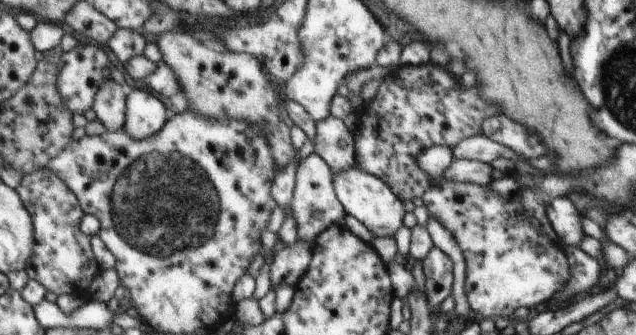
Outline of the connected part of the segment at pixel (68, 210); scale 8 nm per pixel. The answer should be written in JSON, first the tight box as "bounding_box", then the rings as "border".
{"bounding_box":[16,168,101,299],"border":[[[37,168],[31,174],[24,175],[16,190],[34,217],[34,256],[30,267],[25,270],[29,272],[30,279],[40,281],[57,296],[71,294],[84,299],[91,297],[93,280],[101,269],[91,249],[91,236],[81,231],[81,219],[86,213],[78,197],[56,171],[45,168]]]}

